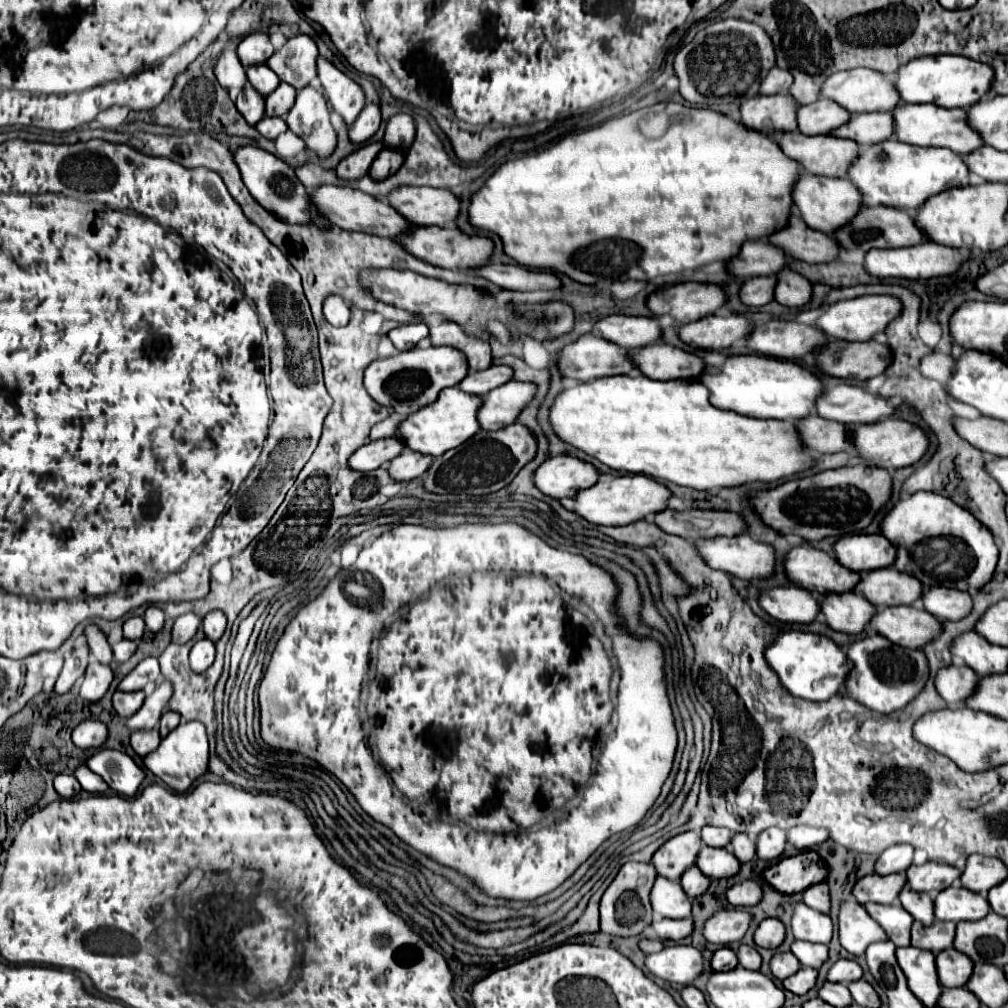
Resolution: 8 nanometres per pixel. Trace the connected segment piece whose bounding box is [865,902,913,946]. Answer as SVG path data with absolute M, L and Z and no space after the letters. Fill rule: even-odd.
M865 904L867 914L887 932L887 938L895 946L909 946L909 930L911 930L911 914L899 904L883 906L883 904Z

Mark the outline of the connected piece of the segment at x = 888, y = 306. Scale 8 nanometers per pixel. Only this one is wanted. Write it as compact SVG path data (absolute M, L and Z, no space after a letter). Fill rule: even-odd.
M861 296L853 300L841 300L831 304L815 322L815 326L829 338L841 338L847 342L865 342L871 340L873 334L883 332L887 320L899 316L899 300L891 296Z

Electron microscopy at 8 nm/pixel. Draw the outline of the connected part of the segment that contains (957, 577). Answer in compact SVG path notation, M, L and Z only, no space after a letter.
M915 492L899 500L879 524L881 534L897 548L893 568L915 576L923 586L947 586L963 592L977 592L991 580L999 550L991 532L959 508L951 498L937 492Z

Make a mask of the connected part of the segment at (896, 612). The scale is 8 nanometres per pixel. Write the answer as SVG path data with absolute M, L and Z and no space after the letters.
M917 606L877 608L869 630L903 648L921 648L939 634L939 620Z

